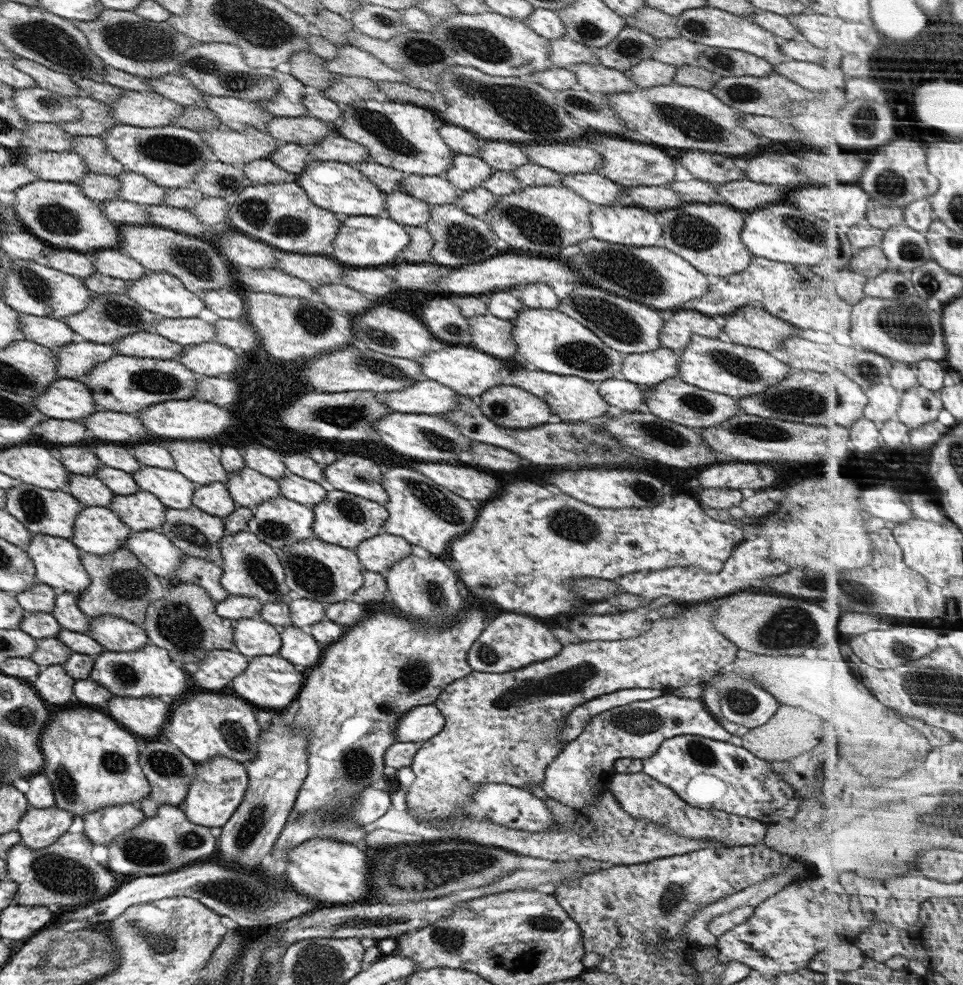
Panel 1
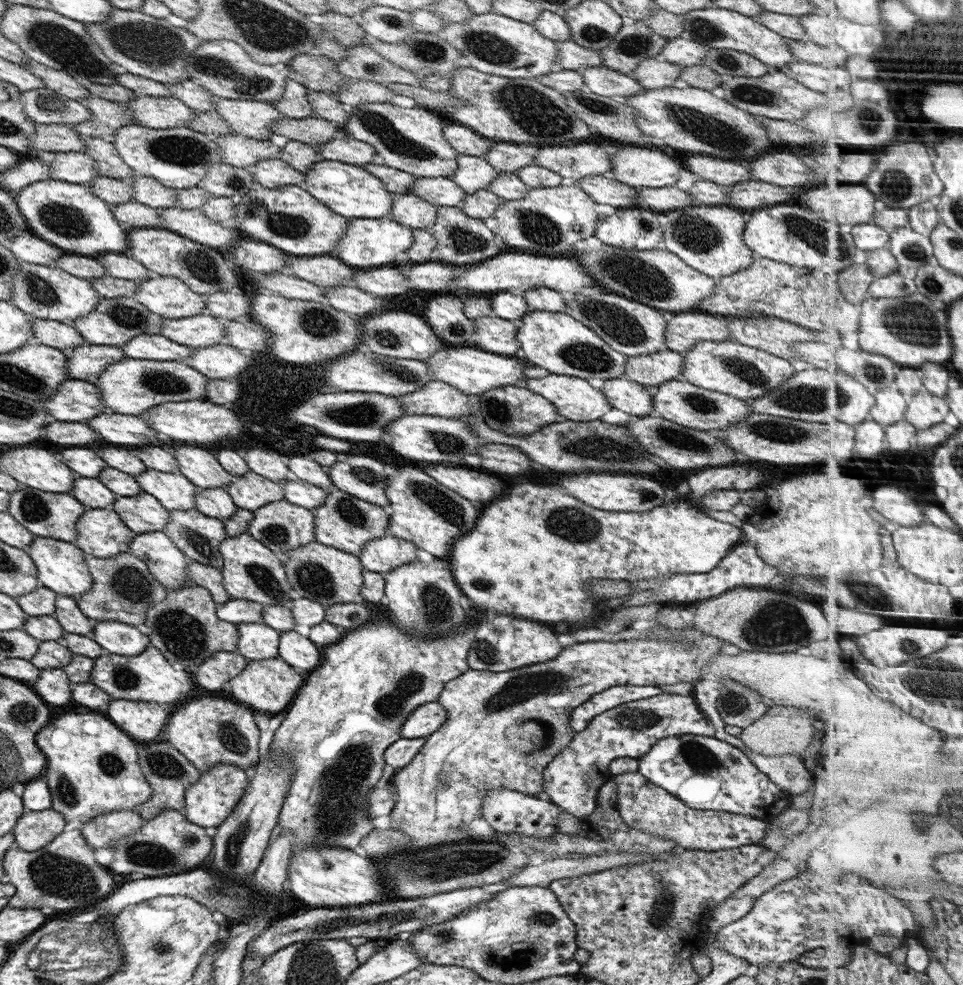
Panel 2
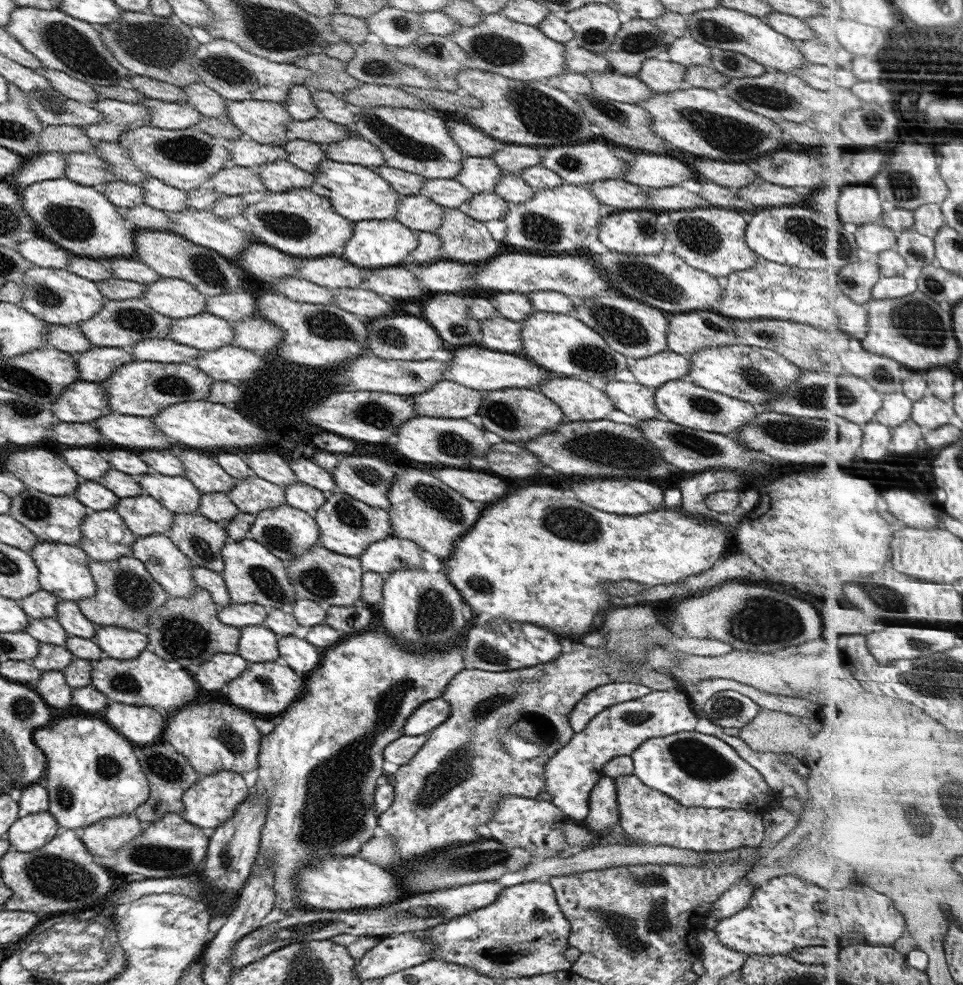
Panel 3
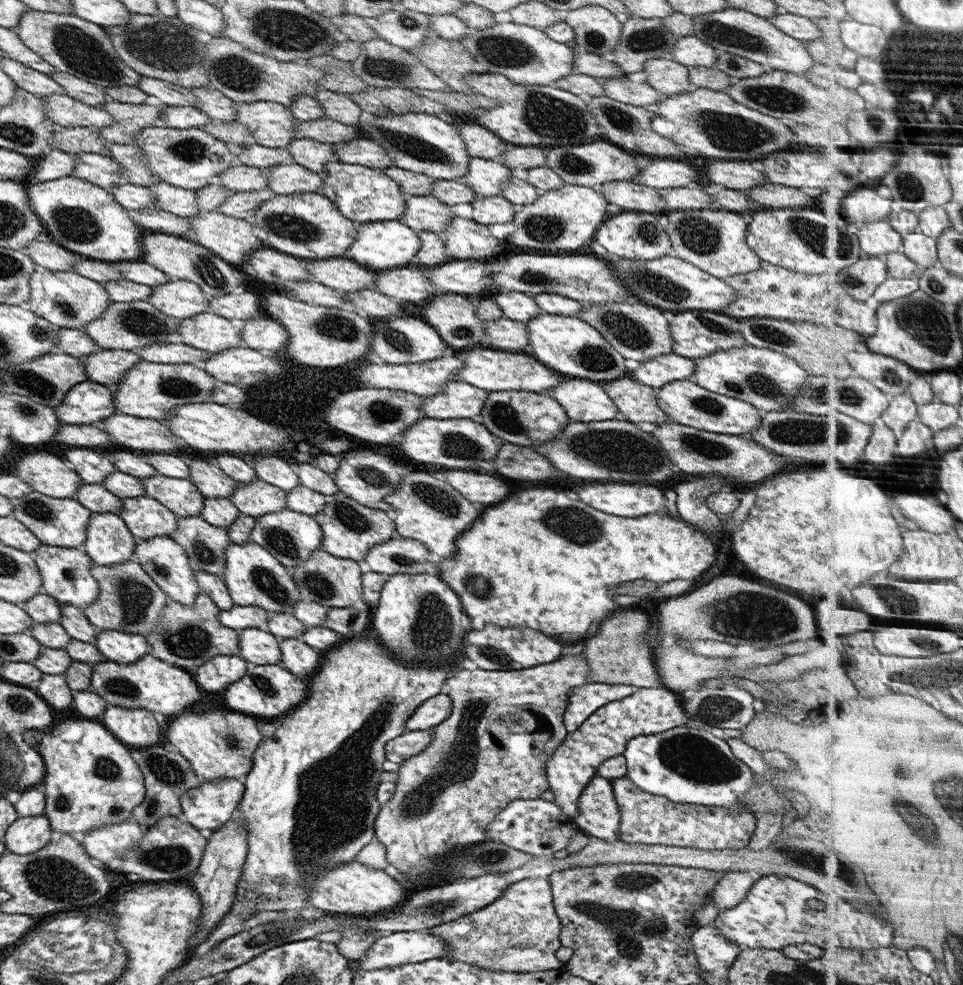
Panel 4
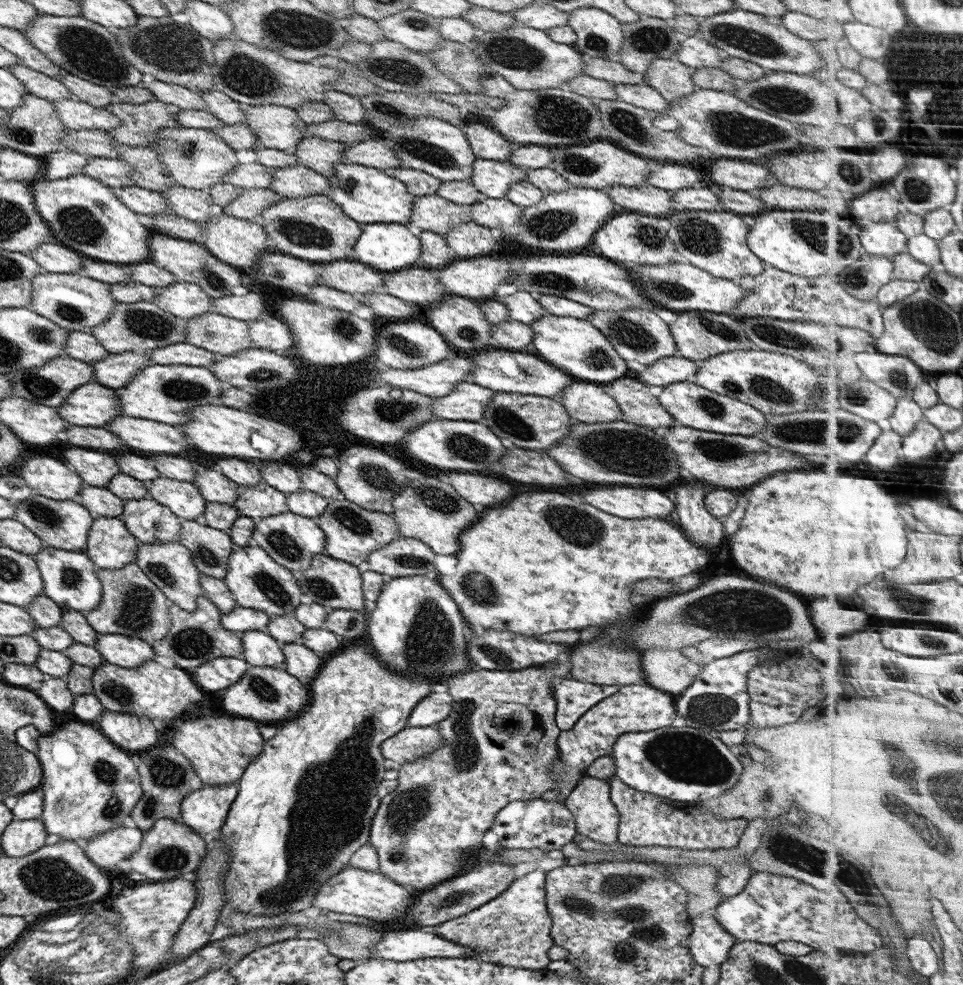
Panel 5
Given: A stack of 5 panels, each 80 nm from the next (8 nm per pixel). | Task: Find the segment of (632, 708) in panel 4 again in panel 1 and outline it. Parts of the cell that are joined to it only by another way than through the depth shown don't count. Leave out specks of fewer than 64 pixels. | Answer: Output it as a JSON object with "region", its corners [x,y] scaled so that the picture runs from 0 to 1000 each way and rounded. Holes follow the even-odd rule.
{"region":[[[690,703],[682,709],[640,717],[612,728],[605,742],[585,756],[582,765],[568,776],[563,792],[569,810],[594,821],[616,817],[638,787],[637,775],[643,770],[672,770],[688,751],[707,746],[724,746],[768,757],[768,748],[759,746],[734,723],[729,712]]]}

